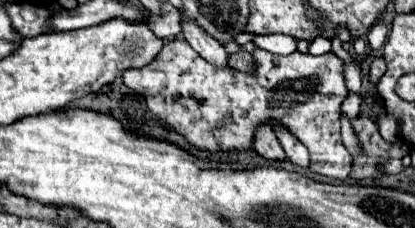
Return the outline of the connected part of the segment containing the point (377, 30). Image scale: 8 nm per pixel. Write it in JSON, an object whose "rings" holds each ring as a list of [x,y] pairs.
{"rings":[[[382,20],[372,26],[372,30],[370,30],[370,34],[368,34],[368,40],[372,42],[372,48],[374,48],[374,50],[382,48],[382,44],[384,44],[384,40],[386,40],[386,34],[388,34],[388,26],[386,26]]]}

